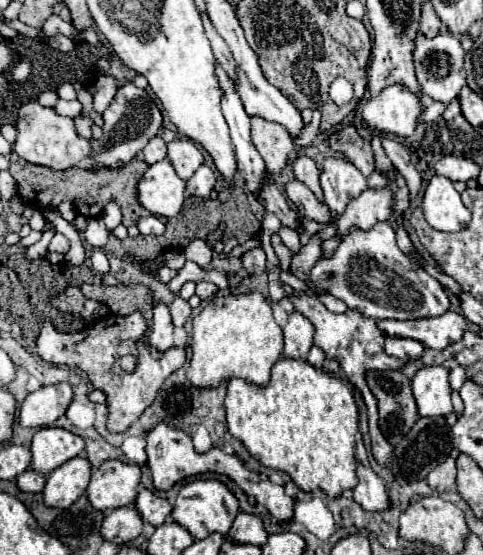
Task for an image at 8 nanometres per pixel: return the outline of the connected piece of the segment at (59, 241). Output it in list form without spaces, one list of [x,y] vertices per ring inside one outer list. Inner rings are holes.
[[[56,232],[56,236],[54,236],[52,242],[50,242],[50,250],[56,250],[56,252],[60,252],[60,254],[66,254],[66,252],[70,250],[70,240],[68,240],[64,234]]]

